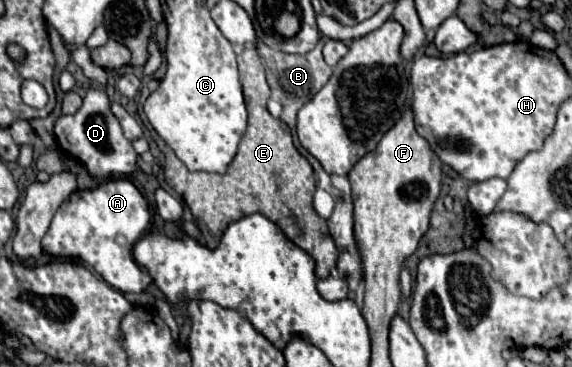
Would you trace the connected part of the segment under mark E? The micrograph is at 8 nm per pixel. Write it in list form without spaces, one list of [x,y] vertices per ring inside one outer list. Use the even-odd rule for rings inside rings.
[[[245,45],[245,51],[237,55],[237,61],[239,61],[239,73],[241,73],[249,123],[233,163],[223,175],[203,173],[203,171],[191,173],[169,147],[163,147],[163,153],[167,157],[165,181],[185,199],[195,221],[203,225],[201,226],[203,241],[209,249],[215,249],[219,245],[221,235],[229,223],[241,219],[243,215],[263,213],[265,217],[275,221],[295,245],[299,245],[303,251],[307,251],[315,259],[317,277],[329,277],[331,269],[337,263],[339,253],[337,253],[335,241],[325,239],[327,221],[319,217],[317,211],[313,209],[313,193],[317,189],[313,167],[295,149],[289,127],[267,111],[269,85],[265,81],[263,61],[255,45]]]

